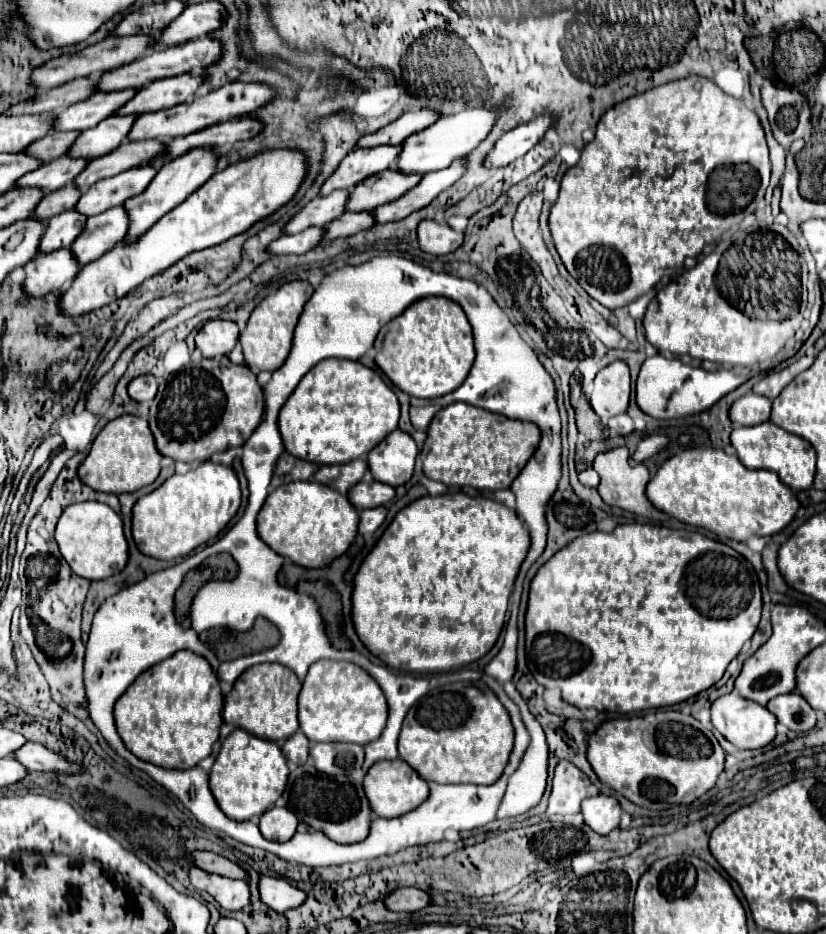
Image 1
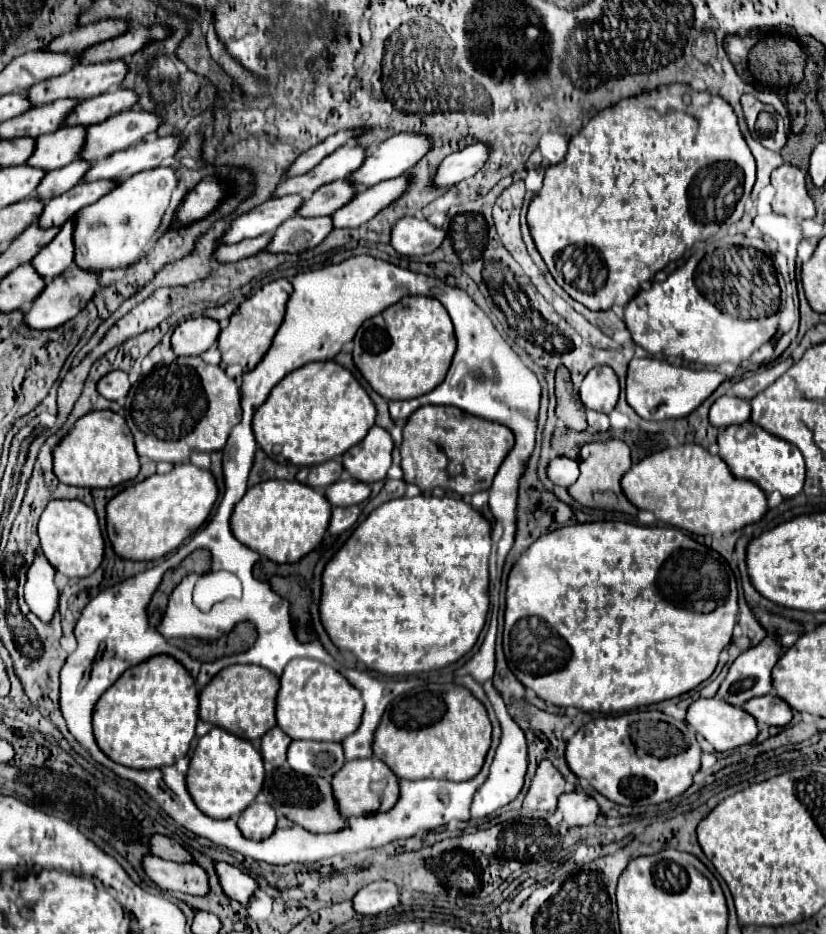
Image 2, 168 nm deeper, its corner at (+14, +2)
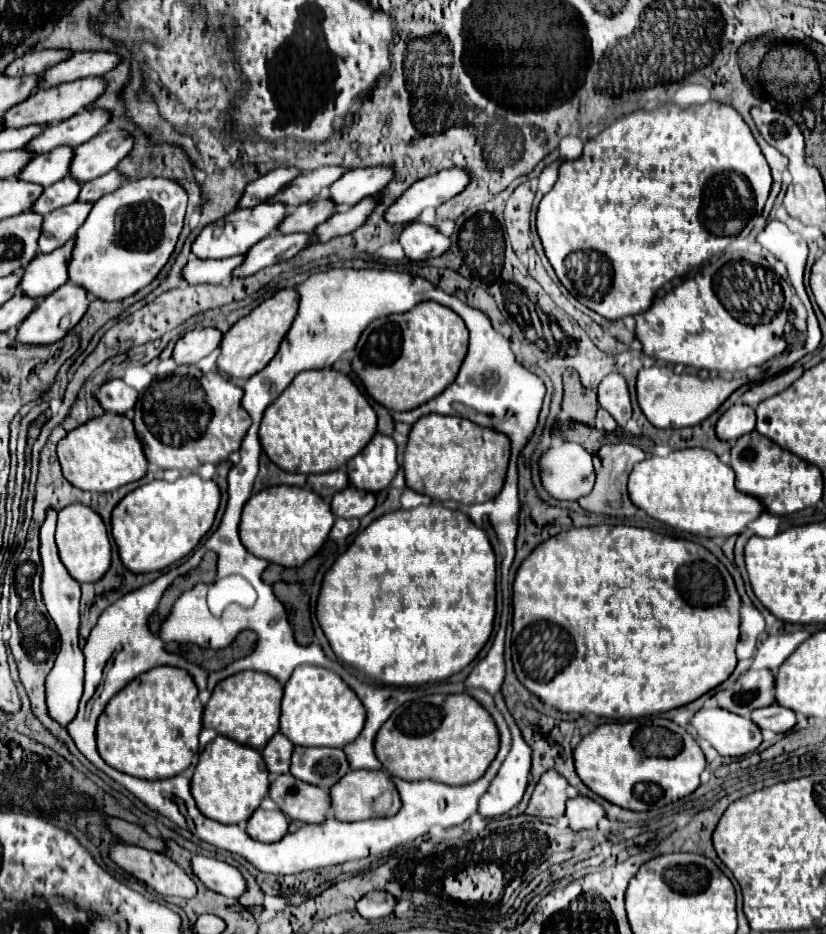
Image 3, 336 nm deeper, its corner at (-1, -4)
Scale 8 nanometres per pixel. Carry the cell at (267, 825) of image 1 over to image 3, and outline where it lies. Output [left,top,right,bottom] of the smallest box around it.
[246,808,288,842]

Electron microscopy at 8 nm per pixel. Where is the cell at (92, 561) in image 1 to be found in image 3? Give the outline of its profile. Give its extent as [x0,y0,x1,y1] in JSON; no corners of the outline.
[56,504,110,584]

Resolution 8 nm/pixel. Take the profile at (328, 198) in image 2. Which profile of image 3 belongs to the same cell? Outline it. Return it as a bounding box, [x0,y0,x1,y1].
[278,196,334,234]

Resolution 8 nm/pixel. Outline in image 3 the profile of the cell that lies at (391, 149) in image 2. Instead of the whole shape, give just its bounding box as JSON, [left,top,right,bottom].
[330,166,392,212]

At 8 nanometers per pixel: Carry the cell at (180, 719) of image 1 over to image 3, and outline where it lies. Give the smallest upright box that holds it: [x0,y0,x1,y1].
[96,666,204,780]

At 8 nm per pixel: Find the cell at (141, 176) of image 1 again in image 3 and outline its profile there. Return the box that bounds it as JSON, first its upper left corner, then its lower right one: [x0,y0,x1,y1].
[38,202,92,254]

